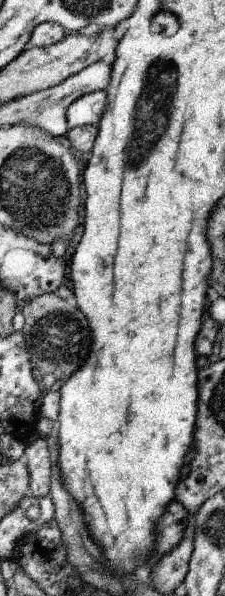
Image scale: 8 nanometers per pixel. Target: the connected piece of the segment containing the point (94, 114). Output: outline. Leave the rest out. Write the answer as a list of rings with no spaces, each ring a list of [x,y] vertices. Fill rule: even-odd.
[[[106,90],[94,91],[81,96],[67,108],[67,128],[98,125],[107,105]]]

